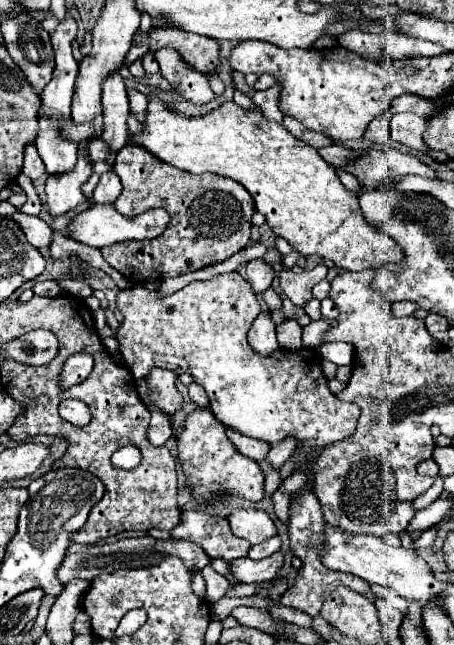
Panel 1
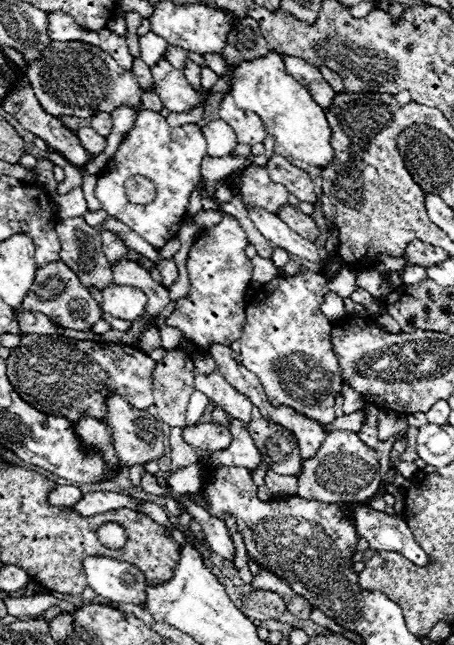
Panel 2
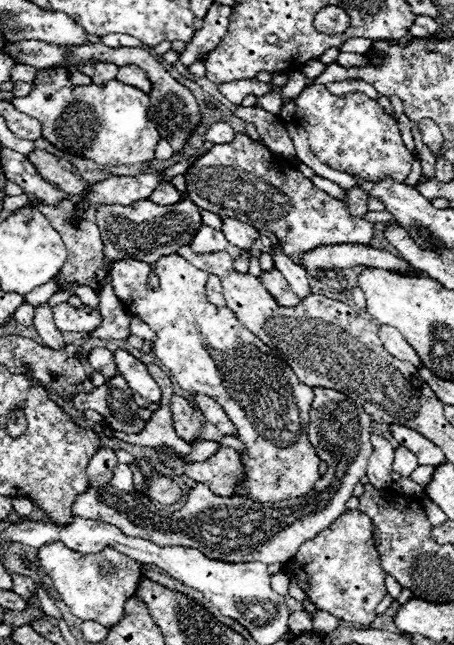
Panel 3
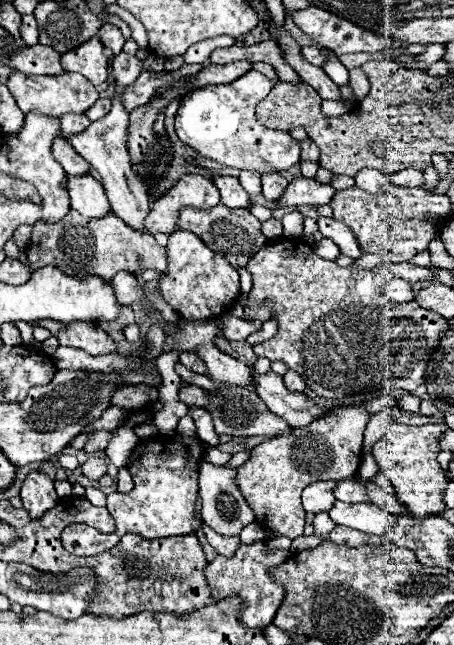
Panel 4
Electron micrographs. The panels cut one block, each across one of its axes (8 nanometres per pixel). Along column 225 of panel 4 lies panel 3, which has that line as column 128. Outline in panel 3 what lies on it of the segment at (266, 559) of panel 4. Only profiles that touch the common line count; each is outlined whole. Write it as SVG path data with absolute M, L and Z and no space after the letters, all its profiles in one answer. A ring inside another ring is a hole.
M44 544L44 548L38 550L38 558L70 612L80 620L94 620L106 628L118 624L126 600L134 594L142 576L138 562L114 548L104 548L104 552L100 550L96 554L80 554L68 550L64 544Z

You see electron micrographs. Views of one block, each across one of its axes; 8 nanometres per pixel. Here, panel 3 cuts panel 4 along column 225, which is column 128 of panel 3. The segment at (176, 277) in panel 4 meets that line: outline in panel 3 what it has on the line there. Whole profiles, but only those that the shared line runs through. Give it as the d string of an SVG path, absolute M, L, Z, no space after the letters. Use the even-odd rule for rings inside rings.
M170 254L162 256L154 264L134 258L112 262L110 278L114 294L122 302L126 312L146 322L158 334L158 338L154 340L154 354L170 370L174 382L178 382L180 388L188 390L190 394L204 394L214 398L234 422L238 438L248 448L248 454L240 454L240 460L248 470L248 476L244 480L246 492L260 502L278 502L310 492L314 482L320 480L320 458L316 456L316 450L308 440L312 388L296 378L292 368L280 358L276 350L268 348L262 340L248 332L248 328L230 308L218 308L206 300L208 272L202 272L178 254ZM150 272L154 272L160 280L158 290L148 288Z

